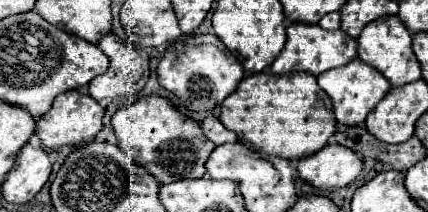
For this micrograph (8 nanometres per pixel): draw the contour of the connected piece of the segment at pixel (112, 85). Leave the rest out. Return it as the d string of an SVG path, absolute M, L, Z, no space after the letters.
M105 34L97 44L111 60L105 74L89 82L89 96L97 102L123 94L137 94L149 78L149 56L145 50L123 44L115 34Z

